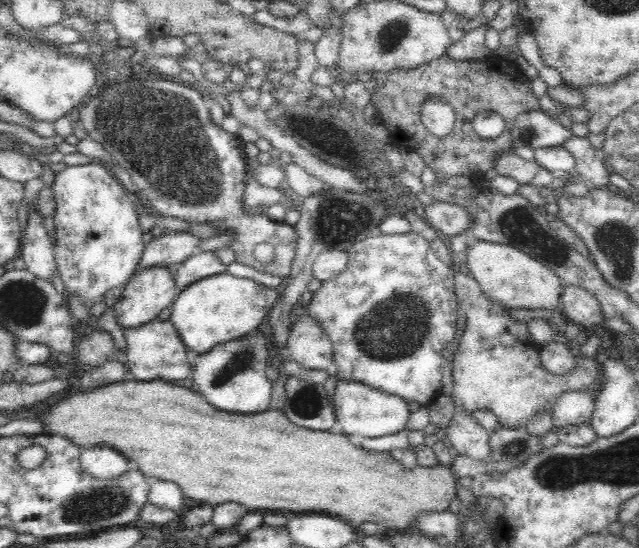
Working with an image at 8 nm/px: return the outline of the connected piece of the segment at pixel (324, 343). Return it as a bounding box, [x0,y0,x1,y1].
[285,307,333,370]

